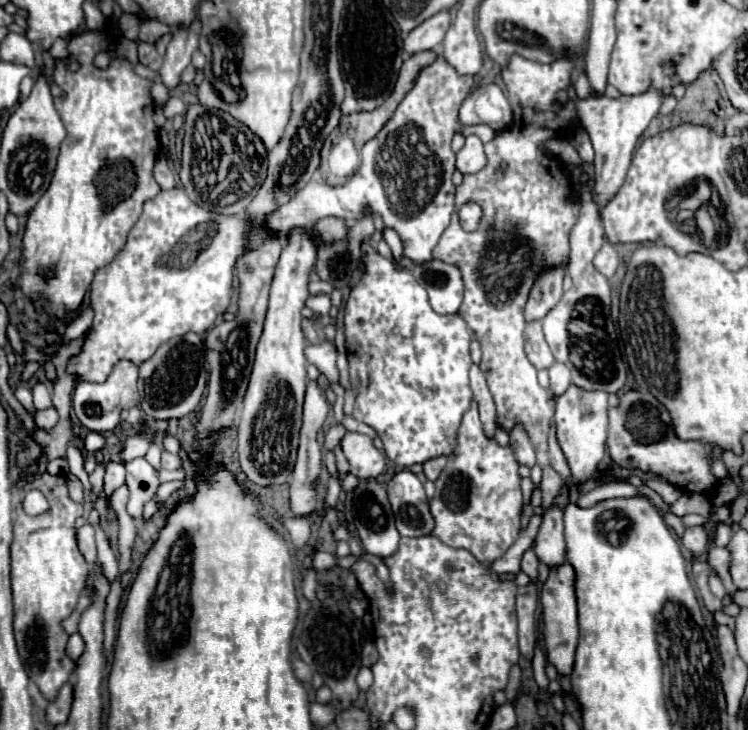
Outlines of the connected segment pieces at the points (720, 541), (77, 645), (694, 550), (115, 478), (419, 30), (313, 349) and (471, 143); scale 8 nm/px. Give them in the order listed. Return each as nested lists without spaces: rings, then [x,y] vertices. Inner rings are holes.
[[[718,523],[714,543],[716,543],[716,545],[720,545],[720,547],[726,547],[726,543],[730,541],[730,537],[732,537],[732,527],[730,527],[730,525],[726,525],[726,523]]]
[[[74,633],[66,645],[66,653],[72,661],[76,661],[82,655],[82,651],[84,651],[84,639],[78,633]]]
[[[690,527],[682,537],[682,545],[692,553],[692,557],[702,557],[708,549],[708,535],[704,527]]]
[[[108,461],[106,463],[106,475],[104,475],[104,493],[106,499],[124,483],[124,465]]]
[[[448,11],[436,13],[434,17],[426,19],[408,33],[408,37],[404,39],[404,51],[410,55],[420,51],[438,51],[448,27],[450,27],[450,13]]]
[[[322,341],[318,345],[310,345],[306,349],[306,359],[314,363],[320,373],[328,377],[330,383],[338,383],[338,369],[336,369],[336,347],[328,341]]]
[[[468,135],[464,147],[456,153],[456,169],[466,175],[466,173],[478,173],[486,165],[486,155],[484,155],[484,143],[476,135]]]

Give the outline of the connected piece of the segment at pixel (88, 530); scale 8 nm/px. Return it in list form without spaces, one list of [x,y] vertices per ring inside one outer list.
[[[84,525],[78,529],[78,549],[88,563],[96,561],[96,541],[94,541],[94,527]]]

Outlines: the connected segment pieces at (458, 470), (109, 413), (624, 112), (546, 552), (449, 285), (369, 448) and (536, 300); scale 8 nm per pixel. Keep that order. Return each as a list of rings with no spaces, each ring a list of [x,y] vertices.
[[[472,401],[458,429],[456,451],[448,457],[448,465],[436,481],[436,495],[430,501],[430,513],[436,523],[432,535],[448,547],[466,549],[480,563],[490,565],[518,539],[522,507],[518,461],[510,447],[500,447],[484,435],[478,407]]]
[[[118,361],[116,367],[112,369],[110,377],[104,383],[88,383],[88,381],[78,381],[74,395],[72,395],[72,409],[78,417],[78,421],[96,433],[106,433],[112,431],[120,425],[120,411],[130,409],[138,405],[140,395],[136,387],[138,379],[138,367],[132,365],[132,361]]]
[[[650,89],[642,95],[634,97],[588,97],[588,99],[578,99],[576,109],[582,127],[588,131],[590,141],[594,145],[596,157],[594,157],[594,195],[592,199],[596,201],[598,209],[602,207],[618,193],[620,185],[624,185],[626,171],[632,159],[632,153],[636,149],[638,137],[644,133],[648,123],[658,115],[658,109],[664,101],[664,95],[656,89]]]
[[[552,507],[544,513],[538,535],[536,535],[536,555],[546,565],[562,565],[566,559],[566,543],[564,543],[564,511],[560,507]]]
[[[428,261],[428,265],[414,265],[412,275],[416,281],[428,291],[430,305],[436,313],[456,313],[462,305],[464,283],[460,277],[460,269],[456,265],[448,265],[444,261]]]
[[[346,433],[342,451],[350,461],[350,473],[358,479],[380,477],[386,471],[386,455],[372,445],[372,439],[360,433]]]
[[[566,265],[562,267],[554,267],[554,269],[546,269],[534,283],[526,309],[524,309],[524,317],[526,321],[538,321],[542,319],[562,297],[562,277],[566,273]]]

